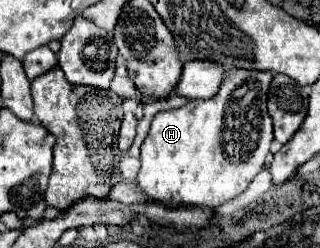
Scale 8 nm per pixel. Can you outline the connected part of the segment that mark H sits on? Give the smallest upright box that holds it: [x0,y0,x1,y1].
[137,68,273,208]

